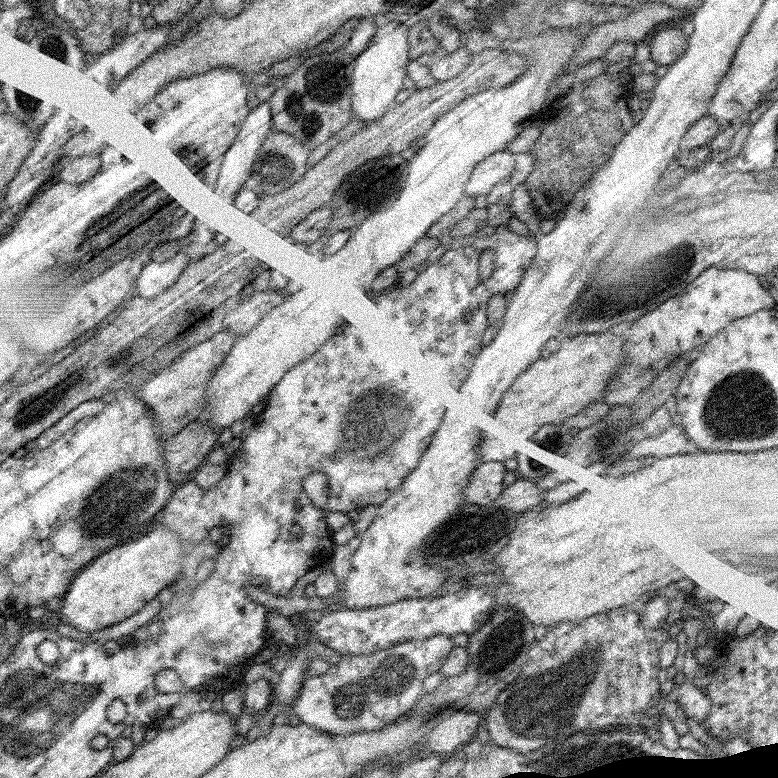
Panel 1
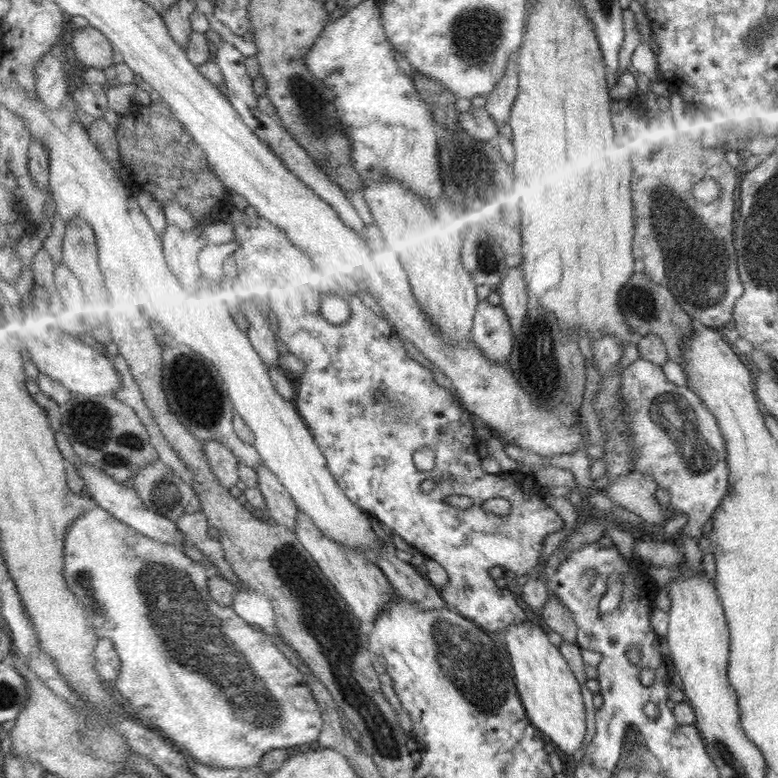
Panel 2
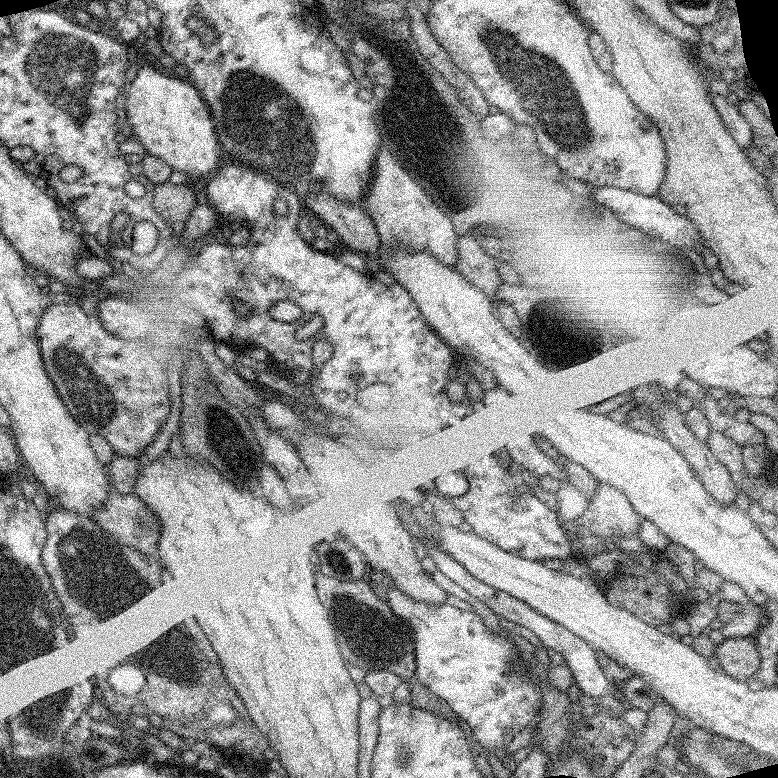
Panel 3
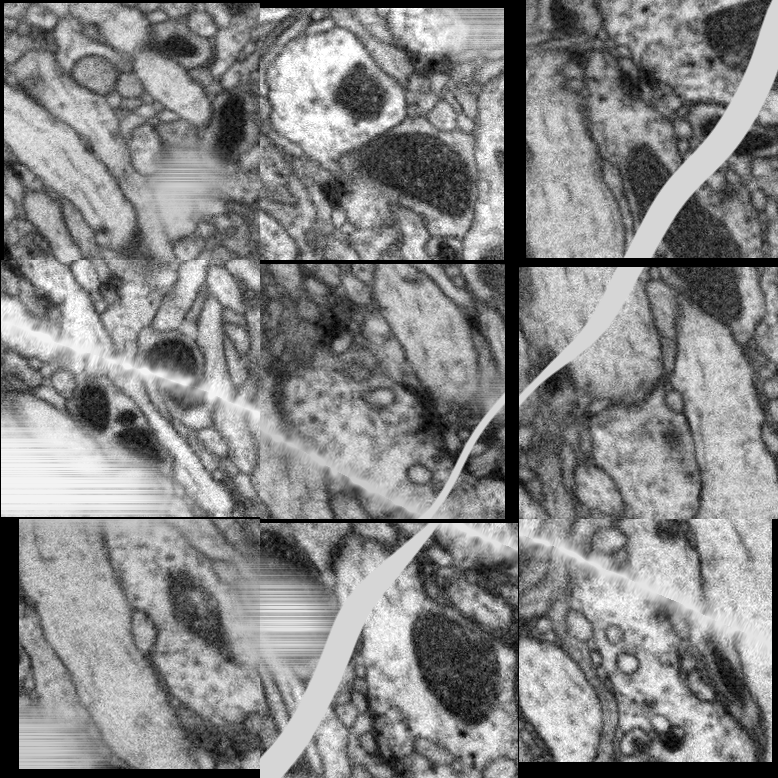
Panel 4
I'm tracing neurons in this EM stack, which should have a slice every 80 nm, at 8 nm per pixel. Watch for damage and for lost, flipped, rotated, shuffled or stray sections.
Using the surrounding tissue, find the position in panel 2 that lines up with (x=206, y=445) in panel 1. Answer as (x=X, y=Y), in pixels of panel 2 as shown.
(x=412, y=577)

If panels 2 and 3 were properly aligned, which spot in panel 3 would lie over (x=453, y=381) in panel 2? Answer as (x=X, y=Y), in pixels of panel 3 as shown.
(x=314, y=426)

